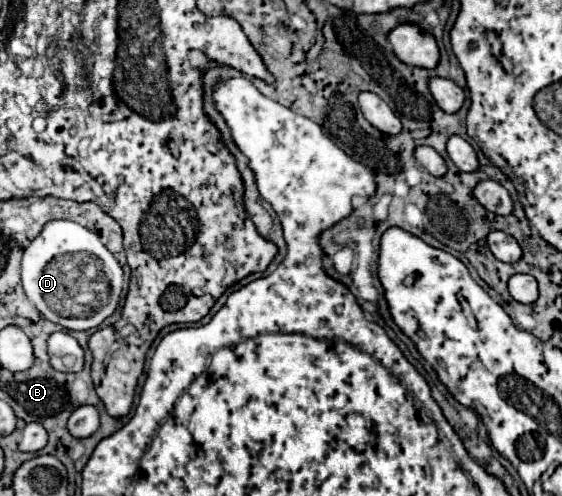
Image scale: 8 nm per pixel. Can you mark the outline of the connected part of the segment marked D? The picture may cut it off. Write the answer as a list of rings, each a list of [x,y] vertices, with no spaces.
[[[53,219],[23,251],[21,285],[39,313],[71,331],[101,325],[121,299],[123,271],[99,237],[75,221]]]

